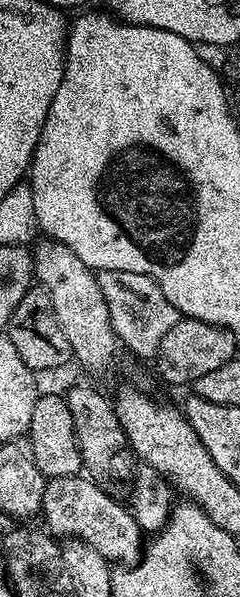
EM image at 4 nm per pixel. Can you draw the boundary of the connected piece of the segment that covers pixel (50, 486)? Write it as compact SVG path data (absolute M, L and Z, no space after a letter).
M85 475L51 477L46 480L40 512L43 516L45 515L45 521L49 524L47 526L48 532L61 539L81 538L95 551L99 551L110 563L116 563L116 561L121 561L117 563L136 563L140 561L143 552L143 540L141 541L143 532L139 523L136 522L130 510L124 504L121 506L111 494L104 493L95 482L88 481L88 479L93 480Z

